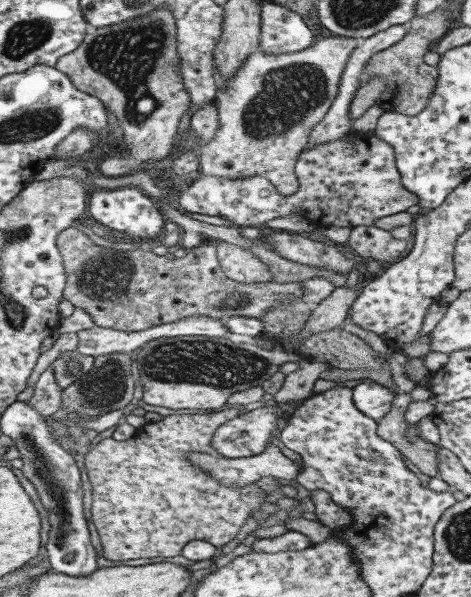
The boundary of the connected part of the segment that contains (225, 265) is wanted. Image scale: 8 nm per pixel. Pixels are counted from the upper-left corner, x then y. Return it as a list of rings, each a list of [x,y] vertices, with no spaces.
[[[216,242],[218,264],[222,273],[236,283],[271,281],[266,265],[250,250],[226,242]]]

